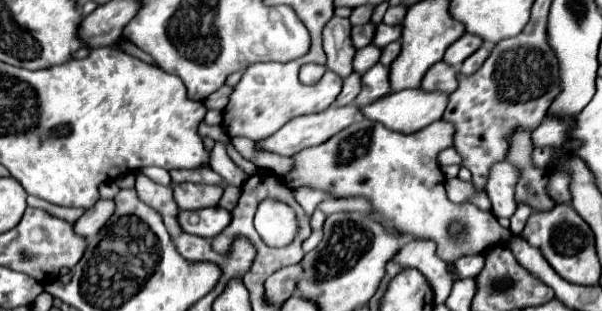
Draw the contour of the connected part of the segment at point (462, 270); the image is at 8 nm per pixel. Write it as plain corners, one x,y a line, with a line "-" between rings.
482,253
465,256
455,262
457,279
477,276
484,267
485,256

